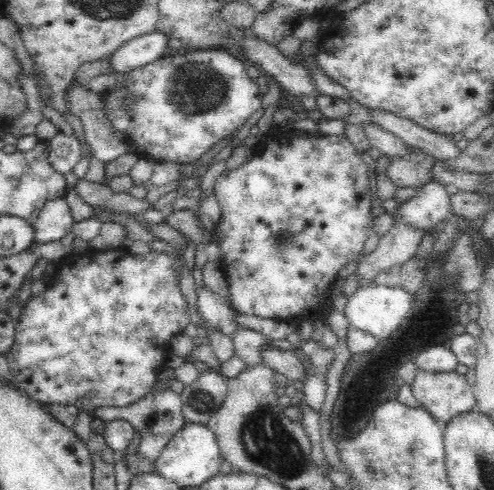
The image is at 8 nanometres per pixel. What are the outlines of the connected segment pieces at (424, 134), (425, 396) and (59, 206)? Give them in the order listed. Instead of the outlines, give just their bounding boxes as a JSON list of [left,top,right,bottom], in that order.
[[368,108,461,161],[411,370,476,424],[32,196,73,244]]

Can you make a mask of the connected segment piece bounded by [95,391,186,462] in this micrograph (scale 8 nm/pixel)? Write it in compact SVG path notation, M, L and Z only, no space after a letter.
M165 391L163 393L149 393L140 398L138 402L122 406L106 406L107 408L99 409L95 413L95 417L100 418L104 422L112 420L126 420L130 422L134 430L140 432L140 444L138 446L137 455L141 458L147 458L149 462L155 462L160 456L160 452L176 432L185 426L185 417L183 416L182 403L180 394L174 391Z

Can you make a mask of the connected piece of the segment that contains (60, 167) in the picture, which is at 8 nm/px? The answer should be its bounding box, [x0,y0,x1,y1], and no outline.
[46,132,82,175]

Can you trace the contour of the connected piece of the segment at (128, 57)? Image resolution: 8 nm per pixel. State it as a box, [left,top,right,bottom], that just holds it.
[109,32,170,75]

